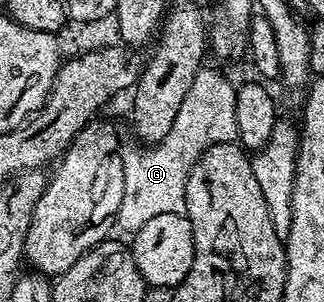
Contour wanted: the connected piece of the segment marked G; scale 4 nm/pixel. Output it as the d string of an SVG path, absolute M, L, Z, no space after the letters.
M202 66L191 82L191 90L187 90L187 98L183 98L183 106L179 106L179 114L175 114L175 123L167 130L167 138L158 144L137 148L126 147L122 151L123 158L123 202L119 206L116 227L128 234L135 234L143 226L143 222L151 222L158 214L182 214L183 182L191 174L193 161L216 144L228 144L237 140L237 123L235 122L235 98L237 88L221 72L209 66Z

